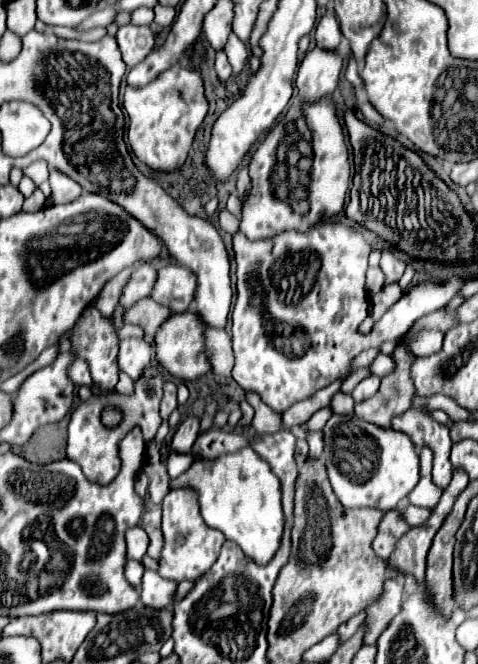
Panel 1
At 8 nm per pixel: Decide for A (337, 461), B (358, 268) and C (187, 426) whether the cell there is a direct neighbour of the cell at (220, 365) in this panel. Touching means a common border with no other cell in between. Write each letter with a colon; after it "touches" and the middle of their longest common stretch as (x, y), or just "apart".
A: apart
B: touches (233, 355)
C: apart

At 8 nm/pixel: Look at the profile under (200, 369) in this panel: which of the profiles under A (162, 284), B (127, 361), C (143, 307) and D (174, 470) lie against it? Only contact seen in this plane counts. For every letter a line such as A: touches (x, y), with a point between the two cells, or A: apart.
A: touches (181, 312)
B: touches (153, 350)
C: touches (159, 327)
D: apart

